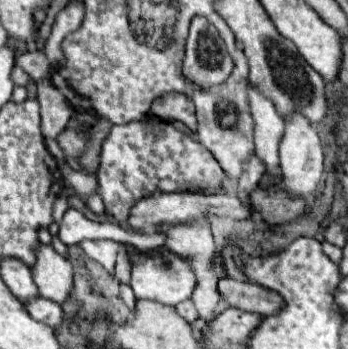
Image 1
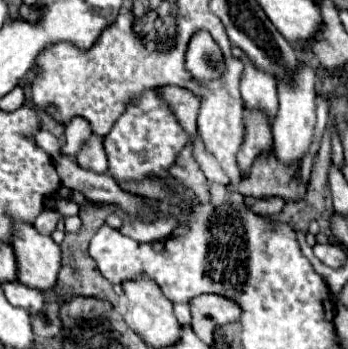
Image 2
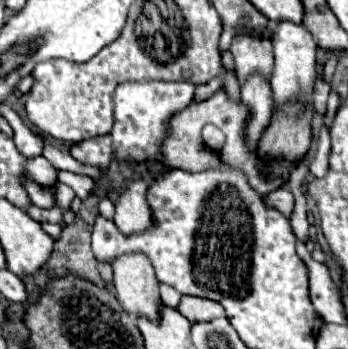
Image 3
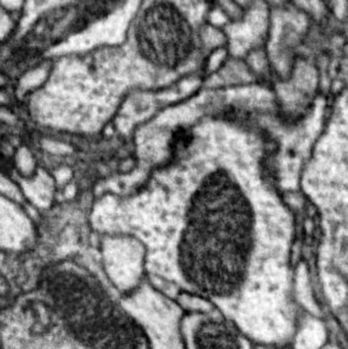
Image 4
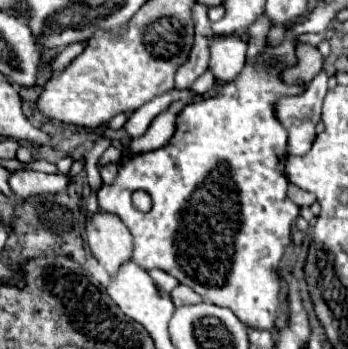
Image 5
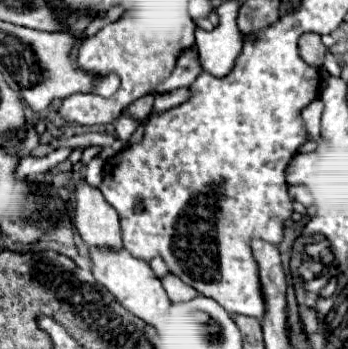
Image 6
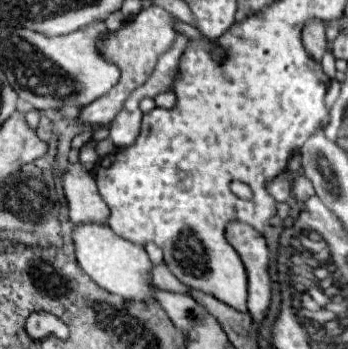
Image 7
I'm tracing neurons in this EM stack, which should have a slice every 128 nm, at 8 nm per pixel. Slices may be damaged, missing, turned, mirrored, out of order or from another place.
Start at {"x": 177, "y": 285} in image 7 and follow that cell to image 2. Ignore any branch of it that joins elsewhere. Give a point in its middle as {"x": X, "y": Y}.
{"x": 208, "y": 311}

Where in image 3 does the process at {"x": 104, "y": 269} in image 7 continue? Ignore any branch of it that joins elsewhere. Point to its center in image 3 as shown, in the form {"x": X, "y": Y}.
{"x": 169, "y": 345}

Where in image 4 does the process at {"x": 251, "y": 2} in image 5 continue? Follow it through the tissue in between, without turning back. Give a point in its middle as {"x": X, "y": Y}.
{"x": 251, "y": 33}

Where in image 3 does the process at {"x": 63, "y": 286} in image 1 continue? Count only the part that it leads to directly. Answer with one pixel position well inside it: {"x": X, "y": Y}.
{"x": 27, "y": 247}

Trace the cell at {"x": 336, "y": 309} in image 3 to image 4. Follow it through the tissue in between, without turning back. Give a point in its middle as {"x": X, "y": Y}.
{"x": 303, "y": 292}

